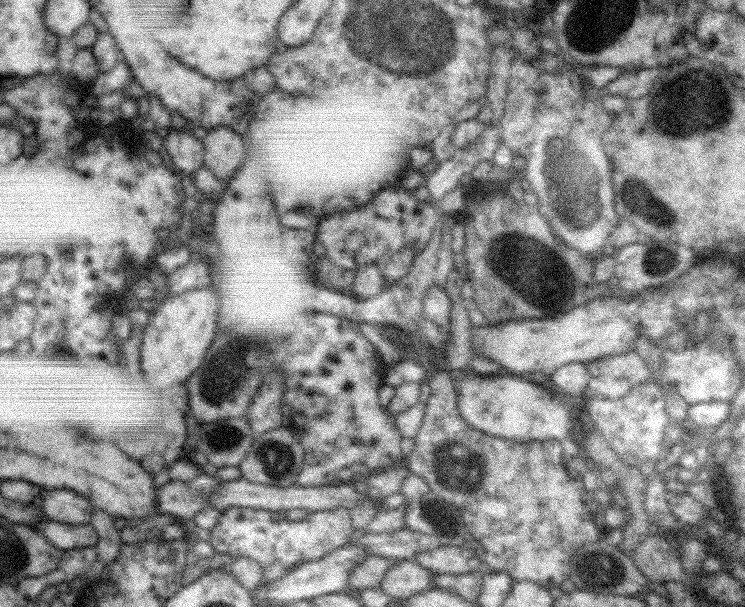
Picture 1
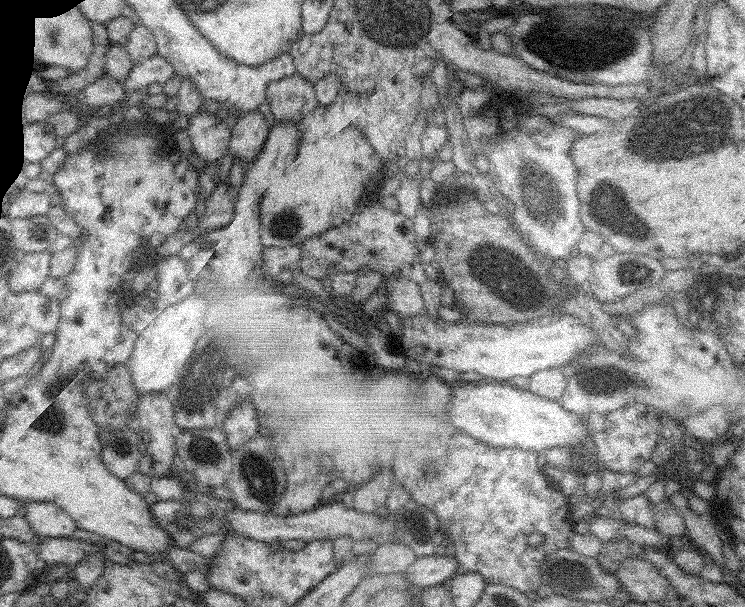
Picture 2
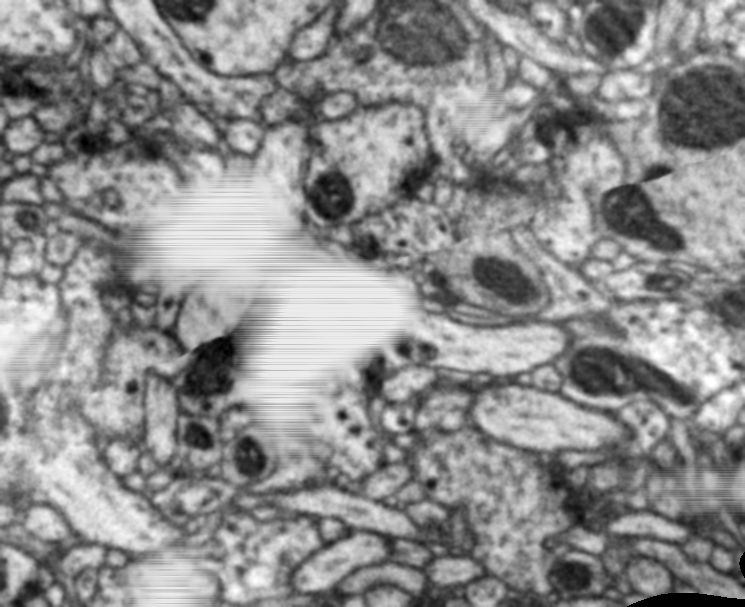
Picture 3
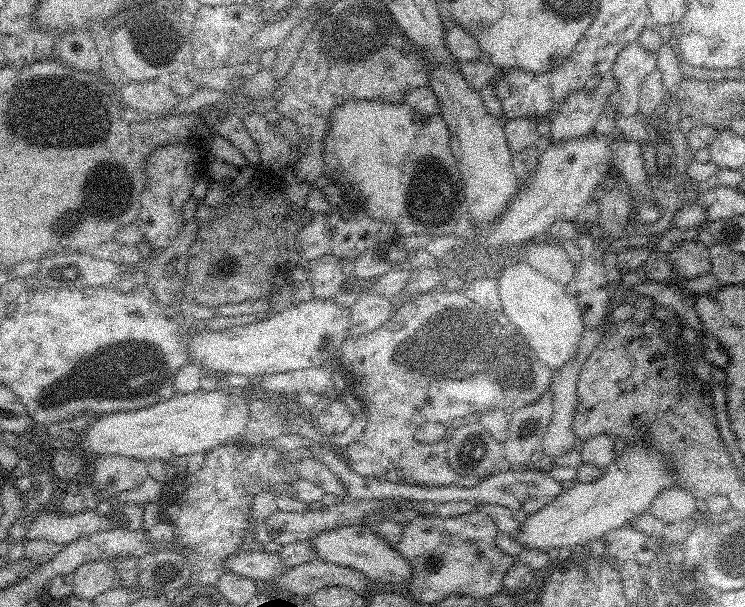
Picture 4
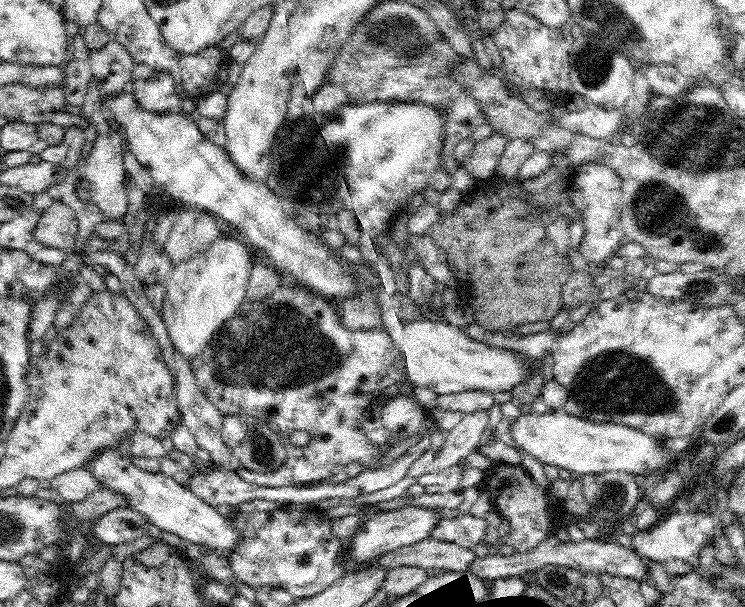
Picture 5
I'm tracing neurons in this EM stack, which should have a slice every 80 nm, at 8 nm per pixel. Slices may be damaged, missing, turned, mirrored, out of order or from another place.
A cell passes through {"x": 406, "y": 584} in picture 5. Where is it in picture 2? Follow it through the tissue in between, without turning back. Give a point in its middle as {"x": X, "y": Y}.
{"x": 385, "y": 606}

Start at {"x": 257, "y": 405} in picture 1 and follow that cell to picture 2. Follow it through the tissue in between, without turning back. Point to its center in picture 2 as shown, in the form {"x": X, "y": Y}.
{"x": 243, "y": 422}

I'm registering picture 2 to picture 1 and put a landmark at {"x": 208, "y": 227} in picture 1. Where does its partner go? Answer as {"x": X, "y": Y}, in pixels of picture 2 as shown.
{"x": 224, "y": 222}

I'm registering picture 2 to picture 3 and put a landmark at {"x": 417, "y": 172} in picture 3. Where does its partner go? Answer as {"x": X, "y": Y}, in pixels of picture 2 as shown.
{"x": 376, "y": 185}

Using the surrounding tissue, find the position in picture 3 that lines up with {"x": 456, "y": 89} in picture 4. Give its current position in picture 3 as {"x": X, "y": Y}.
{"x": 310, "y": 92}

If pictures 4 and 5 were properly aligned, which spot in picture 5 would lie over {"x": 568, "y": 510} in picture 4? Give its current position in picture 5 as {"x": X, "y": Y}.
{"x": 172, "y": 498}

